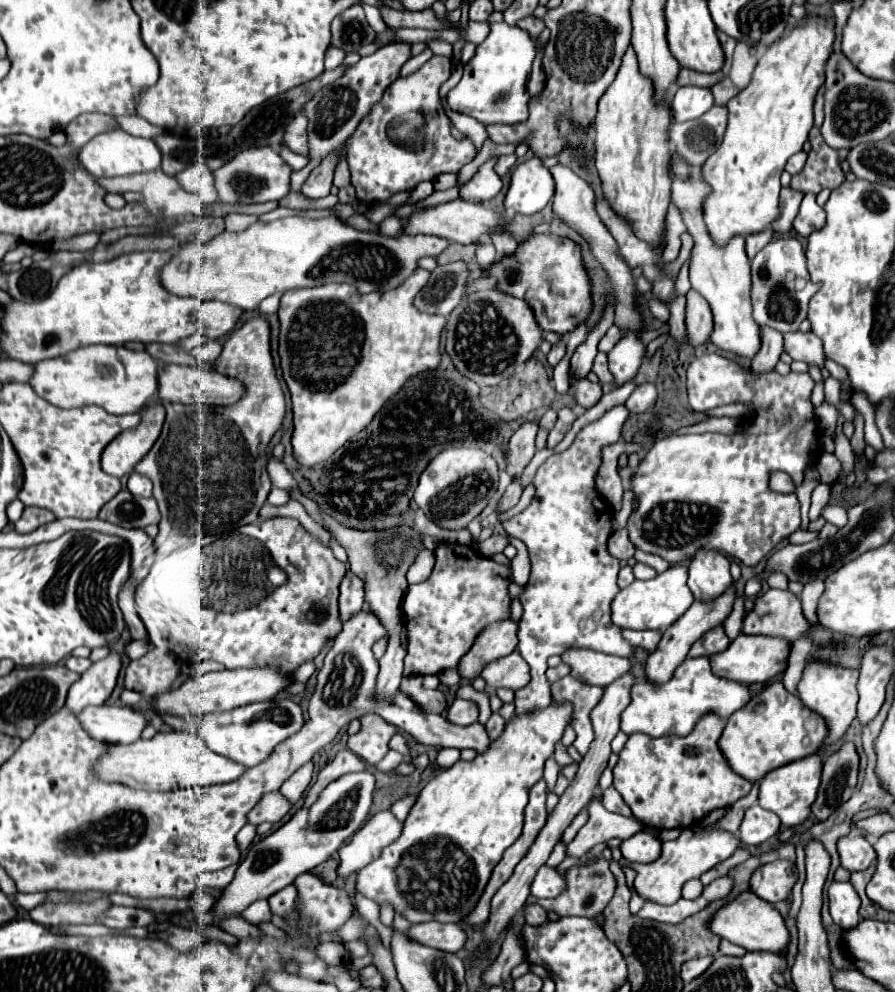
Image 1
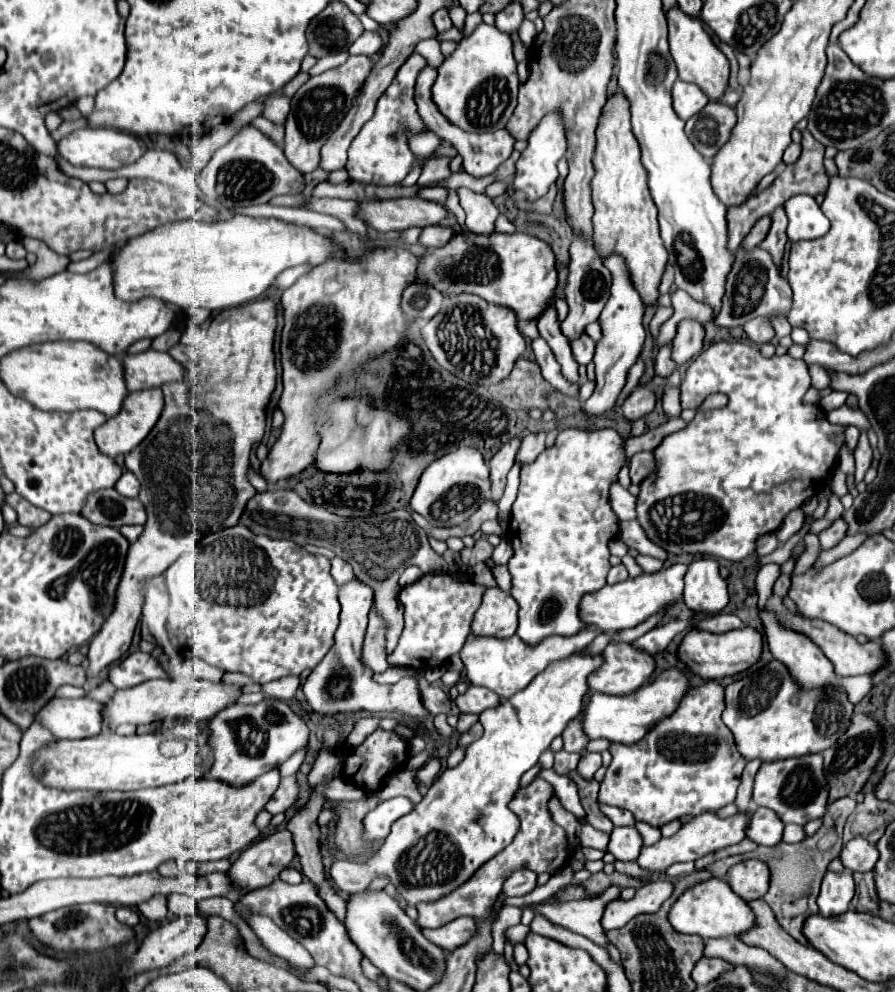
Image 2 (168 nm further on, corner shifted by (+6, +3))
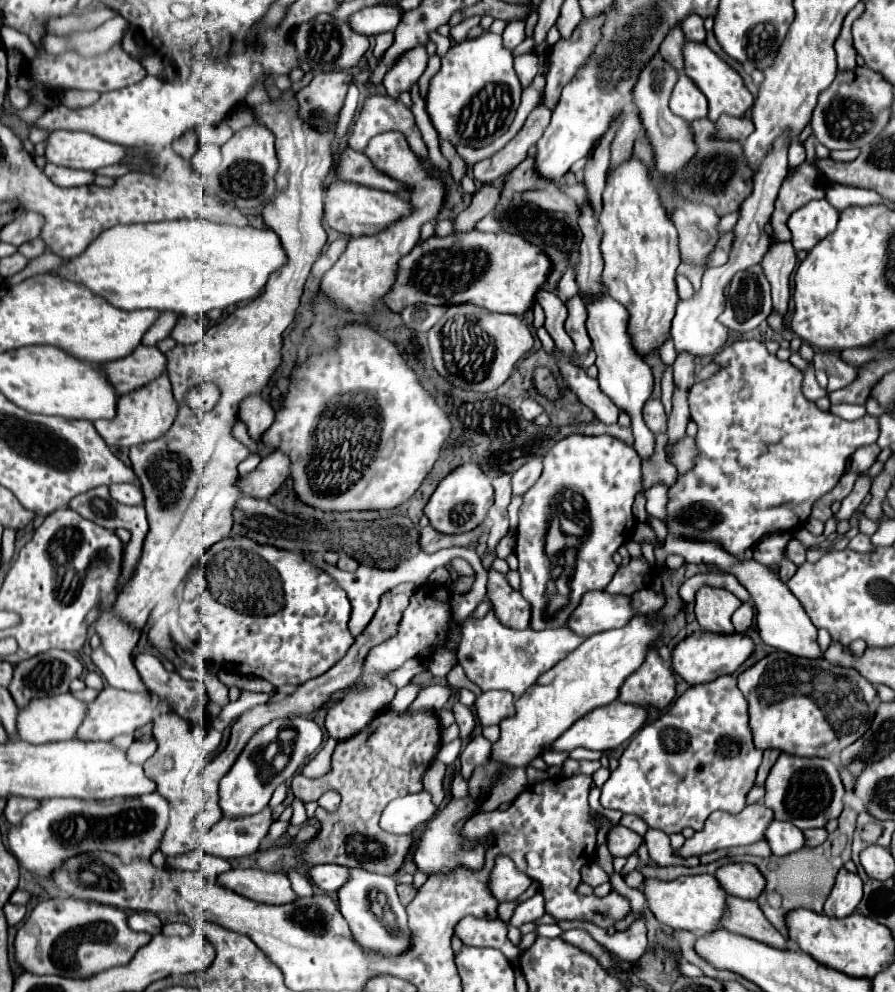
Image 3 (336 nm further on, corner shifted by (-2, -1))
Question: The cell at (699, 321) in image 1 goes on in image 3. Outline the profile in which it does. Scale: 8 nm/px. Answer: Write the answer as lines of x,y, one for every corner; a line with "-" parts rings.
680,354
672,370
674,370
674,386
690,390
694,384
694,360
690,360
688,354

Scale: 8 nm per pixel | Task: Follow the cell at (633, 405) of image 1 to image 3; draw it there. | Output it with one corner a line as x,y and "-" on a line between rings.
650,398
644,406
644,420
648,424
648,428
654,432
654,434
662,434
666,432
666,422
668,422
668,416
664,412
664,406
660,400
654,400

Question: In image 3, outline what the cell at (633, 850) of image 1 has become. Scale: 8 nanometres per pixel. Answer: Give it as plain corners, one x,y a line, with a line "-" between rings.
610,826
606,834
606,844
612,856
630,856
632,852
638,850
642,842
642,836
634,834
626,826

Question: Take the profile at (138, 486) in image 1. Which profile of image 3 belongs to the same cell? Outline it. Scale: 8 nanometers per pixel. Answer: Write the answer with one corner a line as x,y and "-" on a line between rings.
112,484
110,486
110,496
114,500
118,500
120,504
128,504
128,506
136,506
136,504
144,502
142,492
132,484

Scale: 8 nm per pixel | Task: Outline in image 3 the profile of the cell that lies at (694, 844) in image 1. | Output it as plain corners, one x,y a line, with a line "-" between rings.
750,804
738,814
728,814
728,812
712,812
706,820
706,826
702,832
696,832
686,844
678,850
680,856
702,856
706,852
714,852
720,848
730,848
730,846
746,846
764,840
764,832
770,826
774,818
774,812
766,808
764,804

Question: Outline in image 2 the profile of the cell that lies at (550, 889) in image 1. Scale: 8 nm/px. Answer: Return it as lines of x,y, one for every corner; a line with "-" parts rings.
518,870
506,878
502,890
506,896
524,896
534,888
536,888
536,872

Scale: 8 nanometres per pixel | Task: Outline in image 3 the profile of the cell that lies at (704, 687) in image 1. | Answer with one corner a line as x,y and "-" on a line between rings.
614,700
614,704
608,704
606,708
596,708
594,712
590,712
582,720
578,720
578,724
574,724
574,728
568,728
562,736
558,736
558,740
554,740
554,744
550,744
550,750
570,752
580,746
588,748
588,750
614,750
614,748
622,746
624,742
628,742
644,726
646,716
648,714
644,708

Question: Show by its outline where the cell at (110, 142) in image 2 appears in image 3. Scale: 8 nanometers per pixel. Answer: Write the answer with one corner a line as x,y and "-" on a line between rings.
54,130
46,136
44,158
50,164
96,172
98,168
118,164
124,156
126,150
122,146
106,142
86,132

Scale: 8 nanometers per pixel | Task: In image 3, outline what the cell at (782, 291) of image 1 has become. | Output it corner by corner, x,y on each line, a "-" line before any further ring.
756,264
732,278
720,322
734,332
750,332
768,318
770,310
770,282
766,280
762,266

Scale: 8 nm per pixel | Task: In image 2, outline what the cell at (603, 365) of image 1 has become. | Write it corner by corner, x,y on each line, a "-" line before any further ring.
582,334
582,336
580,336
578,340
574,340
570,346
572,346
572,354
574,354
574,358
576,358
578,364
586,366
586,364
592,362
592,358
594,358
594,342
590,340
590,336

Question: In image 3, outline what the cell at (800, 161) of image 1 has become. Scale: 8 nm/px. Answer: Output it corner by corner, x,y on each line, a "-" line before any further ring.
794,140
788,150
788,162
790,162
790,166
800,166
804,160
806,160
806,150
798,140

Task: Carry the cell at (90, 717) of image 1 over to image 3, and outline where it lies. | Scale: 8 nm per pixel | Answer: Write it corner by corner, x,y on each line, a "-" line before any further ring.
58,694
52,698
36,698
20,708
18,712
18,736
30,744
46,744
46,742
60,742
72,740
76,736
78,726
82,724
86,714
86,704
70,694

